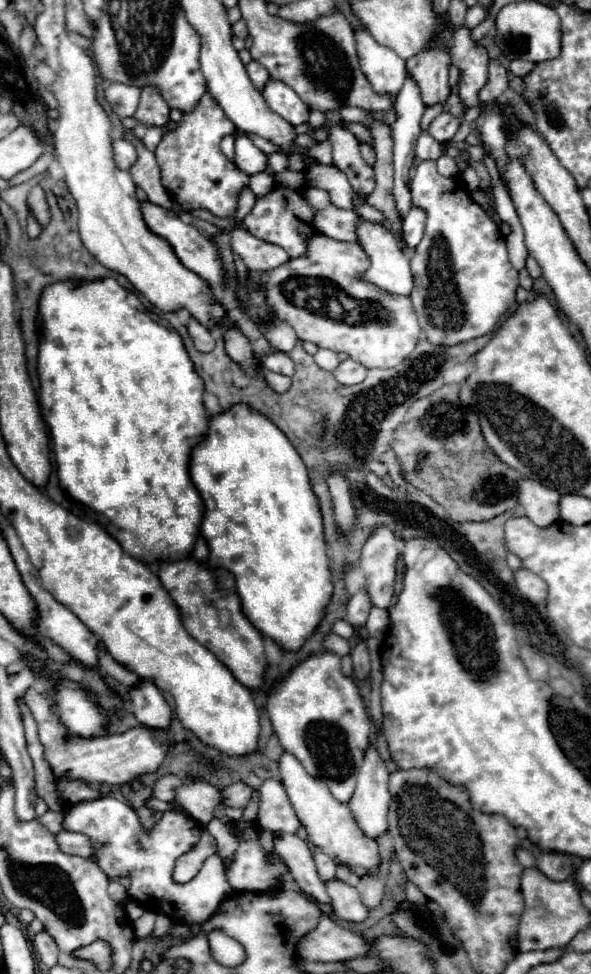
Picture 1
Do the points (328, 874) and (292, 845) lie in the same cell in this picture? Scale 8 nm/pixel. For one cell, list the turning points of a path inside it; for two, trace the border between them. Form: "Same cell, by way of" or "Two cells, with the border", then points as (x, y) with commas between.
Two cells, with the border (313, 848), (314, 861), (315, 866), (317, 867), (317, 872), (319, 873), (319, 878), (321, 878), (321, 880), (324, 883), (326, 883)

